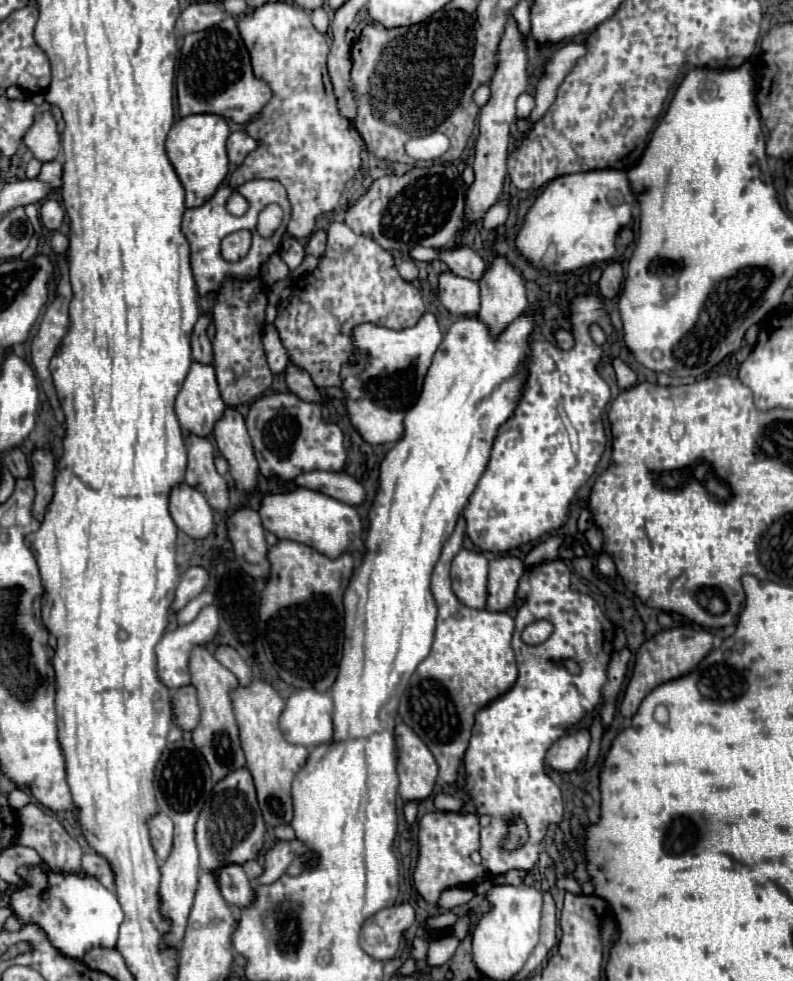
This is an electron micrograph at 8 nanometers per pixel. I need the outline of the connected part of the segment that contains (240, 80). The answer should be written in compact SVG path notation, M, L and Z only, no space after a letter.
M232 16L224 18L218 26L184 36L176 92L180 116L218 114L236 124L248 124L248 120L256 118L272 98L270 86L252 72L250 54L244 48Z

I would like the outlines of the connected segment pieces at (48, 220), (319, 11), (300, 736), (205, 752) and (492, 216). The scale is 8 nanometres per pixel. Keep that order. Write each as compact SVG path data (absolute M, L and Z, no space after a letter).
M46 200L40 208L40 220L42 220L42 226L46 230L58 230L62 226L62 220L64 220L64 210L62 206L56 202L56 200Z
M316 8L316 10L312 12L312 24L316 26L318 32L326 34L326 30L328 30L328 26L330 26L330 18L328 18L328 14L326 14L324 8Z
M294 690L280 718L282 734L290 744L314 748L332 740L332 698L318 690Z
M198 646L198 650L192 650L190 654L190 678L192 686L198 690L198 704L200 704L200 722L192 730L192 742L198 746L200 754L206 758L210 770L212 770L212 780L218 782L222 780L228 772L242 768L244 754L240 748L238 740L238 728L232 712L232 702L230 702L230 690L238 686L238 680L226 666L222 666L212 652L206 646Z
M504 192L502 198L500 198L500 202L494 204L494 206L486 212L486 216L484 216L484 228L496 228L496 226L500 226L500 224L506 222L510 200L512 200L512 196L510 196L508 192Z

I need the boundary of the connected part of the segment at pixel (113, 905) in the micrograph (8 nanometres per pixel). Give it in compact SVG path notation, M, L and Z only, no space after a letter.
M42 862L42 866L22 866L18 874L22 874L22 886L10 896L14 918L6 920L6 930L20 930L22 926L36 924L56 950L62 950L66 958L78 960L82 960L92 948L116 948L124 912L116 894L102 886L98 878L88 874L54 872L46 862Z

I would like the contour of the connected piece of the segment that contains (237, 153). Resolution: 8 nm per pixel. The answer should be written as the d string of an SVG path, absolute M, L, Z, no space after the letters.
M238 130L238 132L232 132L228 136L226 146L228 146L228 158L230 158L230 162L232 164L242 164L244 158L252 150L256 150L260 146L260 142L256 138L252 138L252 136L248 136L244 130Z

